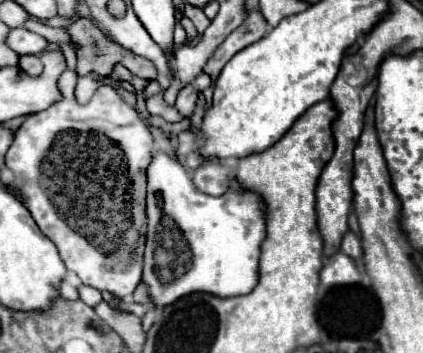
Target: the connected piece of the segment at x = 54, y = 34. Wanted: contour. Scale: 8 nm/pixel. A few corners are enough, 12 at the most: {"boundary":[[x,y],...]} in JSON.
{"boundary":[[34,19],[24,27],[58,44],[67,67],[76,70],[76,52],[64,28],[52,28]]}

